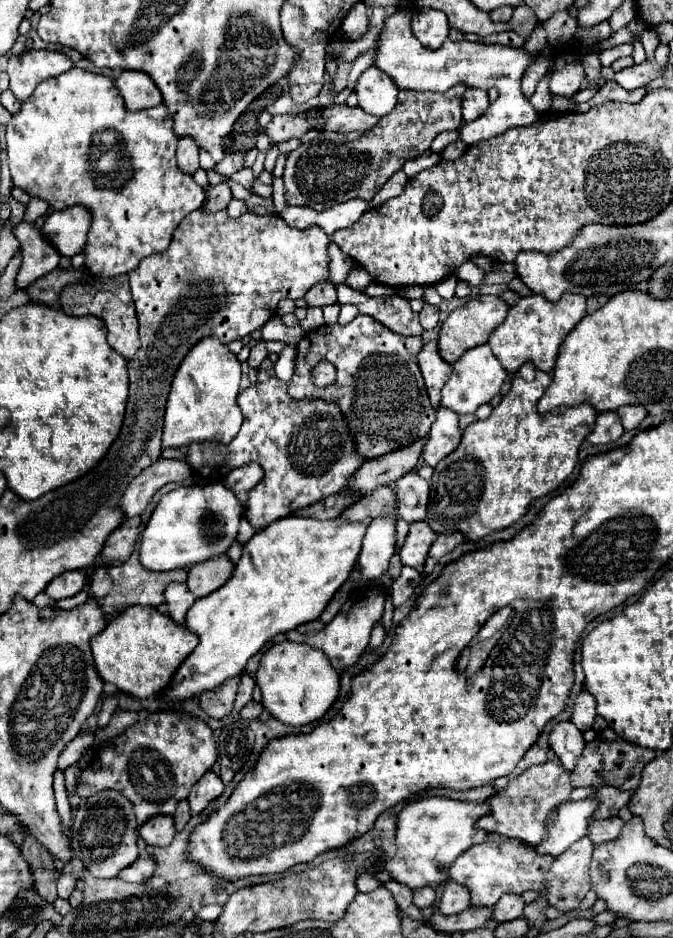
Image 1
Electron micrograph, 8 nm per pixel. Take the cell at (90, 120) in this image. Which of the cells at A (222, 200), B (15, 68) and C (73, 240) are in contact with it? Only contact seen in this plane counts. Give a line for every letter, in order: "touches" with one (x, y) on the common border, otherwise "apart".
A: touches (205, 197)
B: touches (44, 80)
C: touches (87, 210)

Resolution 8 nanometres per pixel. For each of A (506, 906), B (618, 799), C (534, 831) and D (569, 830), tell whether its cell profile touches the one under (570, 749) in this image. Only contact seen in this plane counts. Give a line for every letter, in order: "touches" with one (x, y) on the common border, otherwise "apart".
A: apart
B: apart
C: touches (561, 764)
D: apart

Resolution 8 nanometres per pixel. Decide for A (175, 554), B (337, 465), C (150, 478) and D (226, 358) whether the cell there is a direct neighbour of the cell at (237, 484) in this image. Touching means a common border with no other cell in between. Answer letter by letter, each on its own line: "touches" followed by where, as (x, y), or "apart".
A: touches (233, 493)
B: touches (246, 464)
C: apart
D: apart

